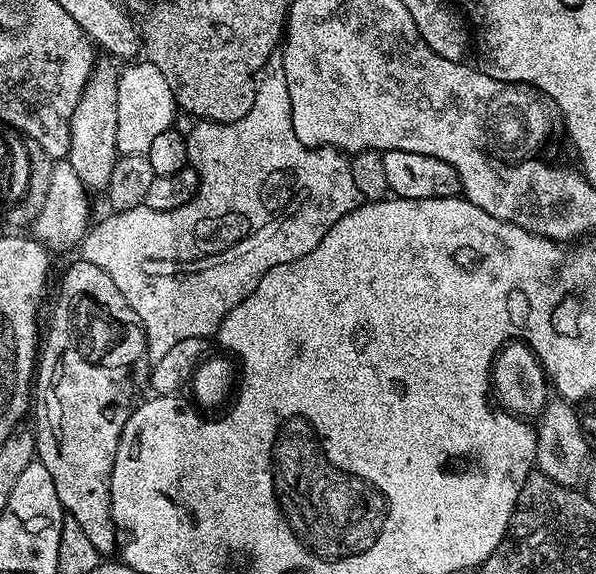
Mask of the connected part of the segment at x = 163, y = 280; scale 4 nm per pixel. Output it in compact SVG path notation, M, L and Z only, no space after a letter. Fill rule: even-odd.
M276 54L267 60L267 67L255 90L255 101L249 114L245 114L245 118L228 124L219 124L216 120L199 120L196 125L192 132L186 133L187 162L199 176L199 189L192 200L177 210L153 210L140 206L124 212L115 212L110 214L111 216L105 217L99 225L96 223L81 241L82 259L93 262L93 266L101 266L101 270L105 270L105 274L109 274L109 278L113 278L117 290L121 290L121 294L125 294L125 302L129 302L129 306L133 306L147 335L147 359L151 362L162 358L169 350L169 346L177 346L177 342L182 342L185 338L207 338L210 337L210 332L211 335L218 333L219 323L223 321L225 314L229 314L229 310L233 310L233 306L237 306L242 300L249 298L249 294L253 294L253 290L257 290L257 282L261 282L261 278L265 278L265 274L269 270L273 270L273 266L281 266L281 262L293 262L297 258L309 254L309 250L313 250L317 246L317 242L321 242L321 238L325 238L325 234L329 234L329 230L338 220L345 218L345 214L354 210L354 206L347 202L341 202L341 206L325 202L321 208L295 208L295 188L287 186L287 164L285 164L285 140L291 138L295 131L291 125L289 86L285 80L282 55ZM158 288L159 300L151 300Z

